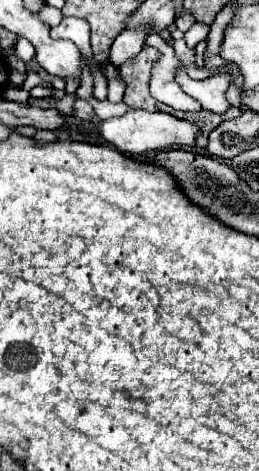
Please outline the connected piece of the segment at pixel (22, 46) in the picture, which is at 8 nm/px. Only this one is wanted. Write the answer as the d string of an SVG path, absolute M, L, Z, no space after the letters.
M18 39L18 43L16 43L16 57L18 59L22 59L24 63L28 63L32 57L34 57L34 47L32 47L32 43L28 41L28 39Z

